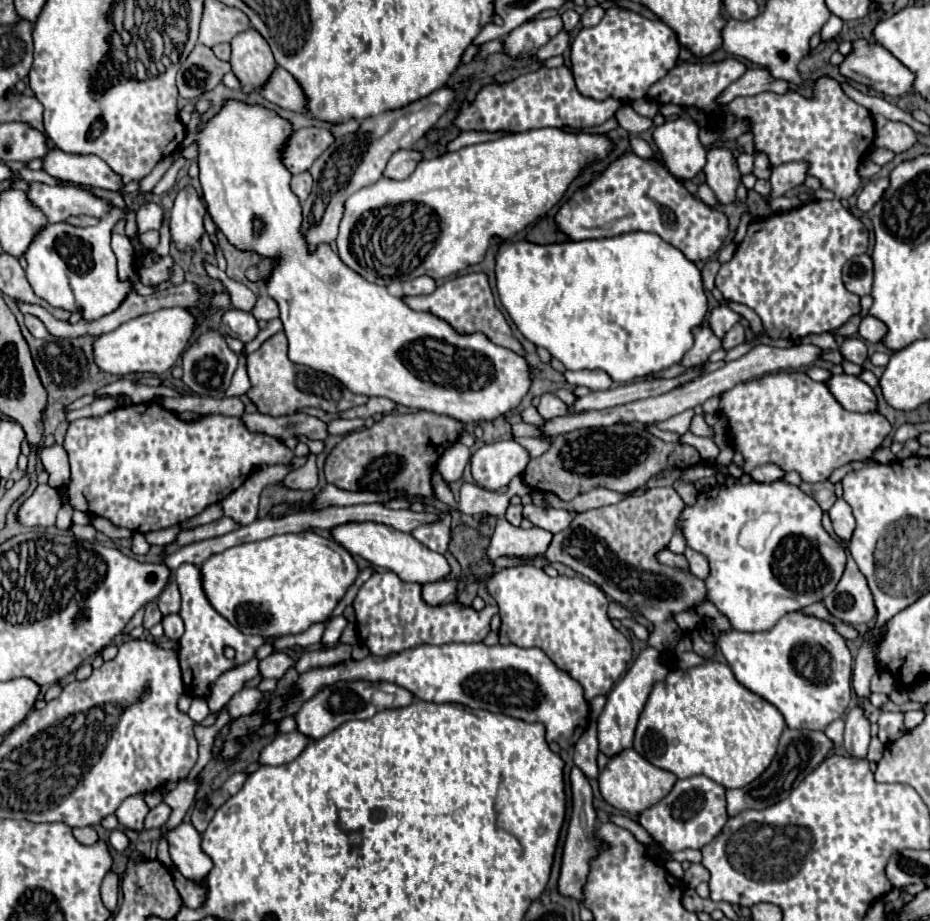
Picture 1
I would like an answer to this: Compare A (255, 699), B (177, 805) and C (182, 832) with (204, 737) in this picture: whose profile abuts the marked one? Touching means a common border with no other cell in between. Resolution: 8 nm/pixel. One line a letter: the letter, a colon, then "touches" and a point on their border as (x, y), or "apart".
A: touches (229, 712)
B: touches (190, 778)
C: apart

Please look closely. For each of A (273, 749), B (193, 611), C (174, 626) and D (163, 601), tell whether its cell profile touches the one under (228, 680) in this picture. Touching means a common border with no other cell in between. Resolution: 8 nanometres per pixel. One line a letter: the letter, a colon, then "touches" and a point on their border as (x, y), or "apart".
A: apart
B: touches (228, 670)
C: apart
D: apart

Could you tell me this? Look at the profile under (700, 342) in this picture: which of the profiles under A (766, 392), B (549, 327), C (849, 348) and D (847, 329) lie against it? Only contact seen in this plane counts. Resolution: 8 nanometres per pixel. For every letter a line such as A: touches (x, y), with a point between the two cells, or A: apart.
A: apart
B: touches (693, 341)
C: apart
D: apart

